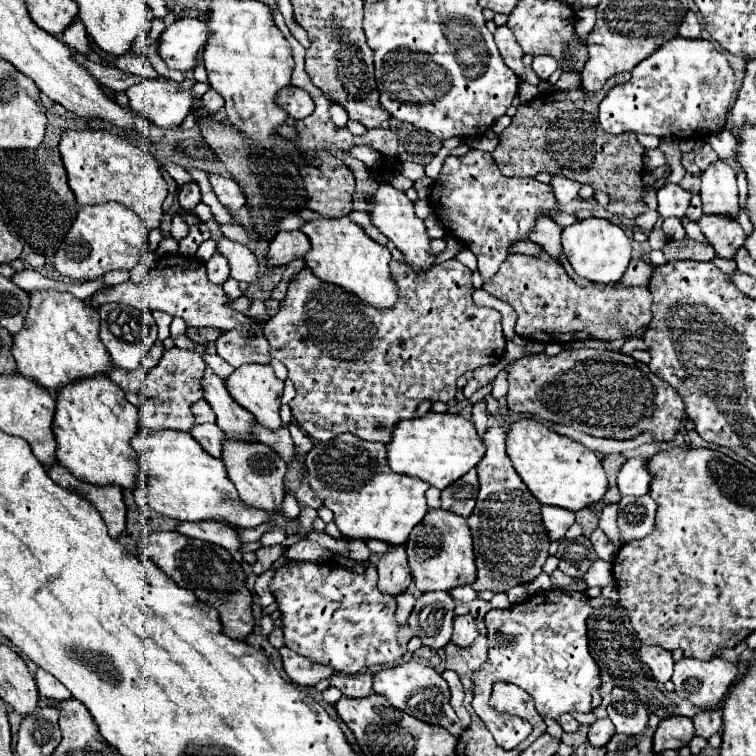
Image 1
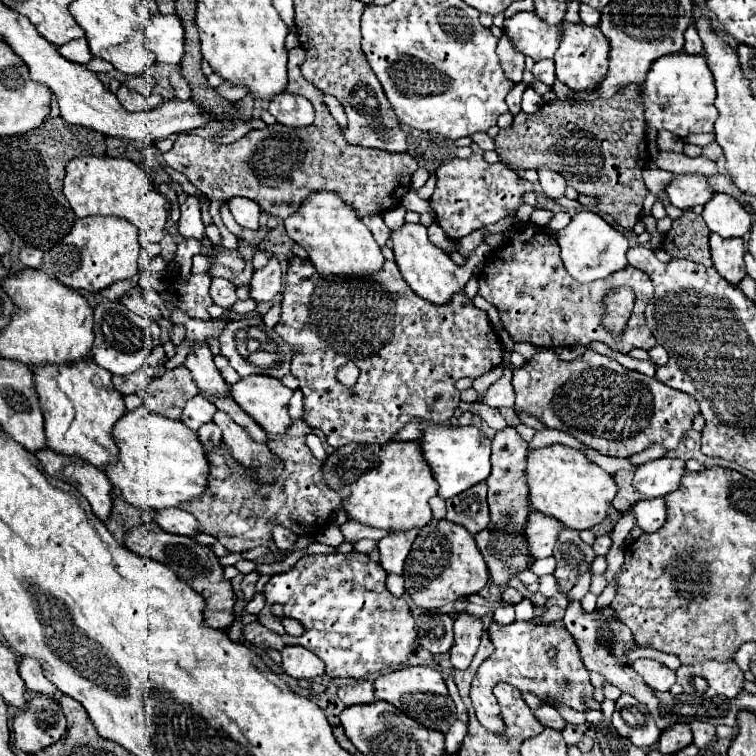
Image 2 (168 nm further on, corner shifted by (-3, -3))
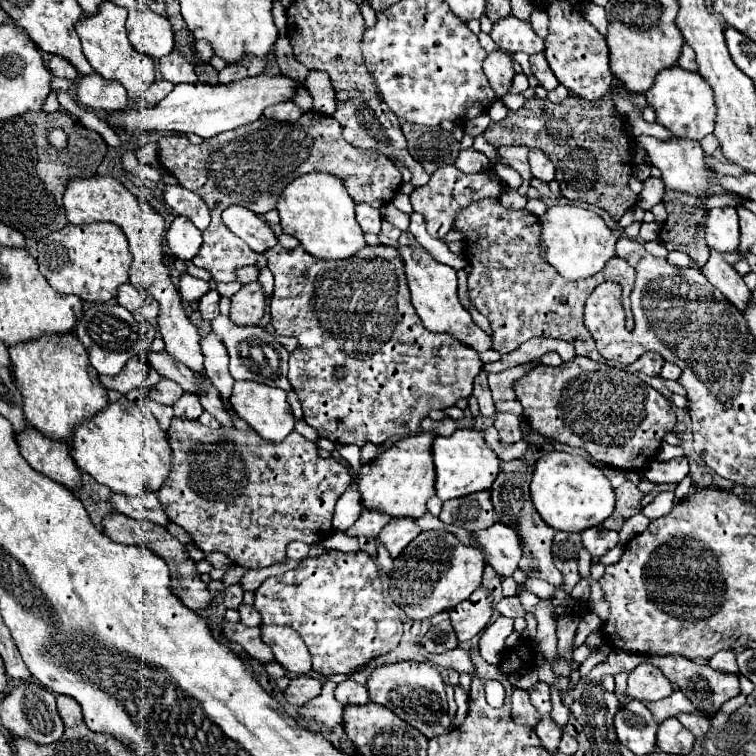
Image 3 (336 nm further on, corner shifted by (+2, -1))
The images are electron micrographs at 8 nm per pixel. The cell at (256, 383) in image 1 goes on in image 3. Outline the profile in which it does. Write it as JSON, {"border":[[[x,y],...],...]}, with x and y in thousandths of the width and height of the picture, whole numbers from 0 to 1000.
{"border":[[[311,504],[306,536],[308,536],[311,546],[321,557],[327,557],[329,565],[340,575],[345,575],[351,583],[369,586],[388,570],[390,552],[388,552],[382,533],[380,533],[380,520],[374,515],[361,515],[361,512],[353,512],[348,507],[337,507],[337,504]]]}

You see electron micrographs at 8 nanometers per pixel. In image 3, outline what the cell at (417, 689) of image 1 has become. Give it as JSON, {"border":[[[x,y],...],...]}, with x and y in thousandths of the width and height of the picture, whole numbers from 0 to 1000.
{"border":[[[528,874],[517,880],[501,880],[491,888],[485,898],[485,911],[493,930],[507,933],[517,938],[528,951],[541,954],[541,959],[557,967],[565,978],[573,978],[597,967],[597,951],[591,946],[589,906],[575,882],[565,877],[552,877],[552,874]]]}

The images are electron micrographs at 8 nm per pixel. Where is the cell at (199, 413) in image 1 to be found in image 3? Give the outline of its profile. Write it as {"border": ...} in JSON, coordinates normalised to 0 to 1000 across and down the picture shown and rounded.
{"border":[[[242,520],[242,525],[231,530],[229,541],[231,549],[245,549],[247,554],[263,554],[263,549],[269,546],[269,538],[263,536],[263,525],[258,520]]]}

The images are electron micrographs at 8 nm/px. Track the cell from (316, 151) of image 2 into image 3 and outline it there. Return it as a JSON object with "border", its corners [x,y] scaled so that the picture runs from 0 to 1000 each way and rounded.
{"border":[[[401,149],[390,163],[369,160],[335,160],[316,171],[271,184],[255,192],[245,179],[218,179],[210,184],[210,218],[234,234],[237,245],[258,253],[279,279],[276,303],[269,306],[269,329],[295,332],[295,372],[311,372],[311,356],[321,351],[337,351],[340,337],[292,292],[292,282],[303,271],[321,271],[340,284],[364,276],[372,253],[396,231],[411,226],[433,226],[446,231],[459,247],[470,269],[488,269],[491,274],[507,274],[522,261],[530,229],[504,202],[493,197],[475,197],[459,189],[451,179],[451,165],[443,155],[425,149]]]}

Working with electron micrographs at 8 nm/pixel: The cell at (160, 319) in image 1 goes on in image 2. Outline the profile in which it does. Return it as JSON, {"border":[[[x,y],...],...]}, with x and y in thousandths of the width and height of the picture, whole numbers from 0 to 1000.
{"border":[[[175,382],[175,385],[169,385],[167,390],[161,390],[159,398],[161,398],[172,411],[177,411],[180,417],[196,419],[196,422],[201,422],[201,425],[212,425],[212,419],[214,419],[212,411],[209,411],[209,406],[196,403],[196,401],[185,393],[185,385],[183,385],[183,382]]]}

